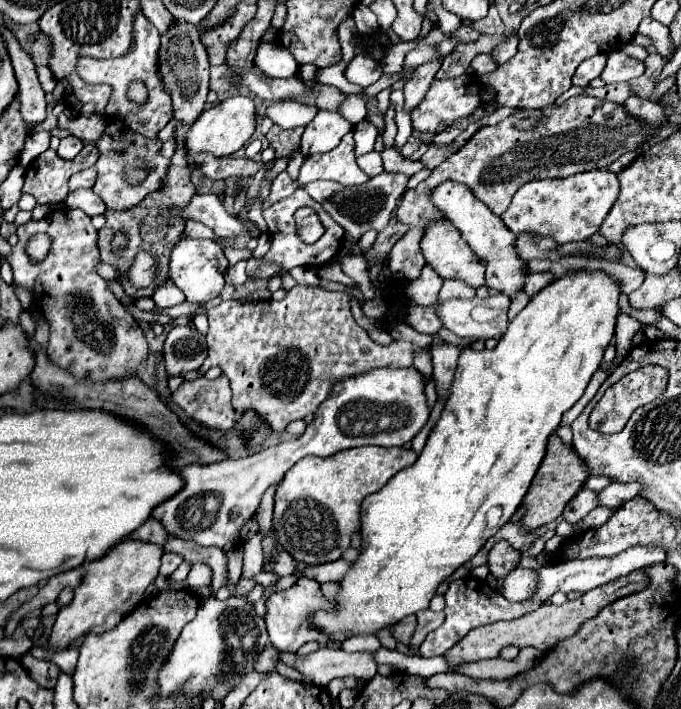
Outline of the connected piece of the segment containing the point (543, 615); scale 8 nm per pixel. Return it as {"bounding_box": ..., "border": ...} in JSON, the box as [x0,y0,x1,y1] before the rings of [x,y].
{"bounding_box":[447,568,649,666],"border":[[[647,568],[641,570],[633,570],[631,574],[611,580],[603,586],[597,586],[589,592],[585,592],[583,596],[579,596],[577,600],[567,600],[559,606],[555,604],[543,604],[543,608],[531,612],[531,616],[521,616],[517,620],[511,622],[495,622],[491,626],[483,626],[483,628],[475,628],[475,632],[469,632],[459,644],[455,644],[455,648],[451,648],[451,652],[447,652],[447,660],[451,666],[463,664],[463,662],[475,662],[475,660],[483,660],[483,658],[497,658],[499,650],[503,646],[517,646],[517,648],[525,648],[525,646],[533,646],[539,650],[551,650],[559,640],[565,640],[569,636],[573,636],[583,622],[591,620],[593,616],[599,614],[601,608],[605,608],[607,604],[635,594],[639,590],[645,590],[649,586],[649,578],[647,578]]]}

